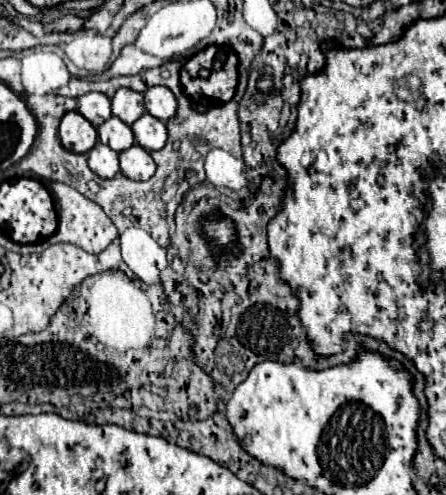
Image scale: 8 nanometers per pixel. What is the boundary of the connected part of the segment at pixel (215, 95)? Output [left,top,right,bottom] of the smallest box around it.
[181,44,239,106]

